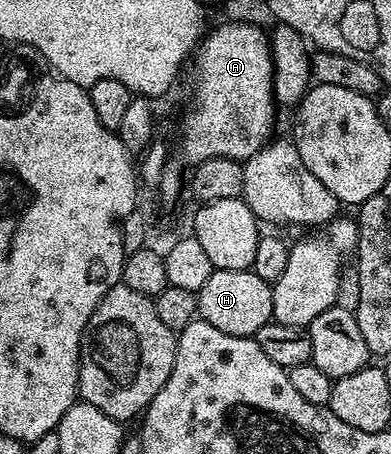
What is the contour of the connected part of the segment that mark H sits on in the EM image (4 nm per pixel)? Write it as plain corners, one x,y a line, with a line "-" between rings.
250,268
247,270
214,270
213,274
203,284
203,288
196,291
197,312
200,321
211,324
211,328
219,328
219,332
227,332
227,336
252,338
268,322
273,321
273,288

